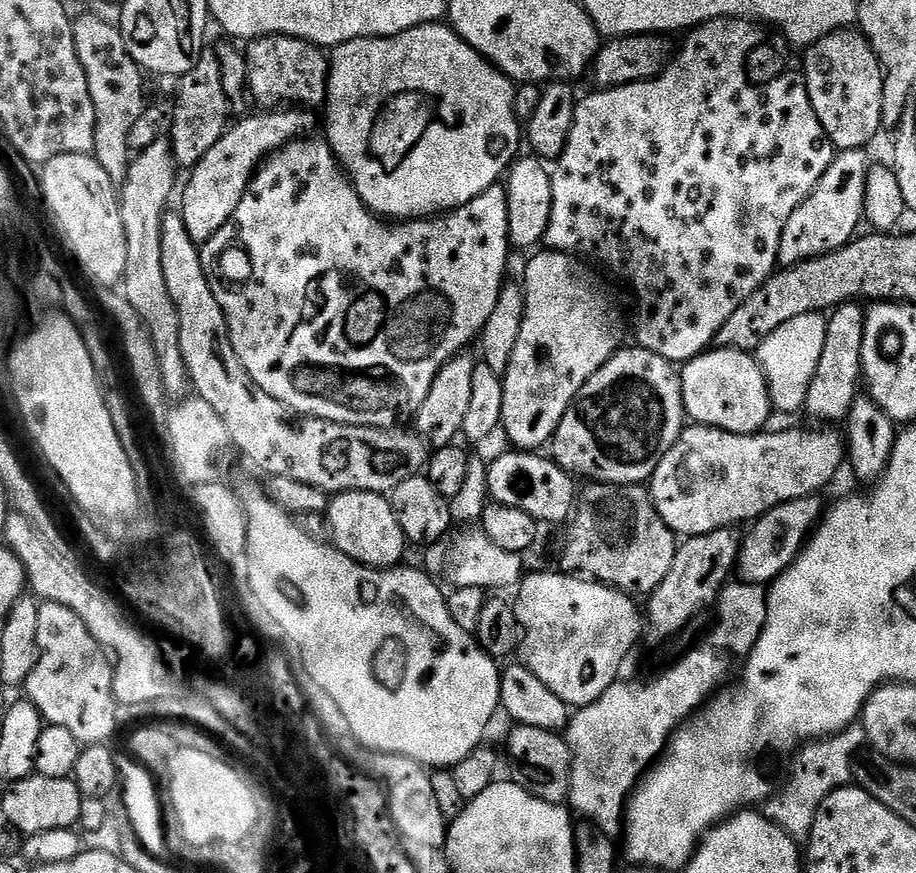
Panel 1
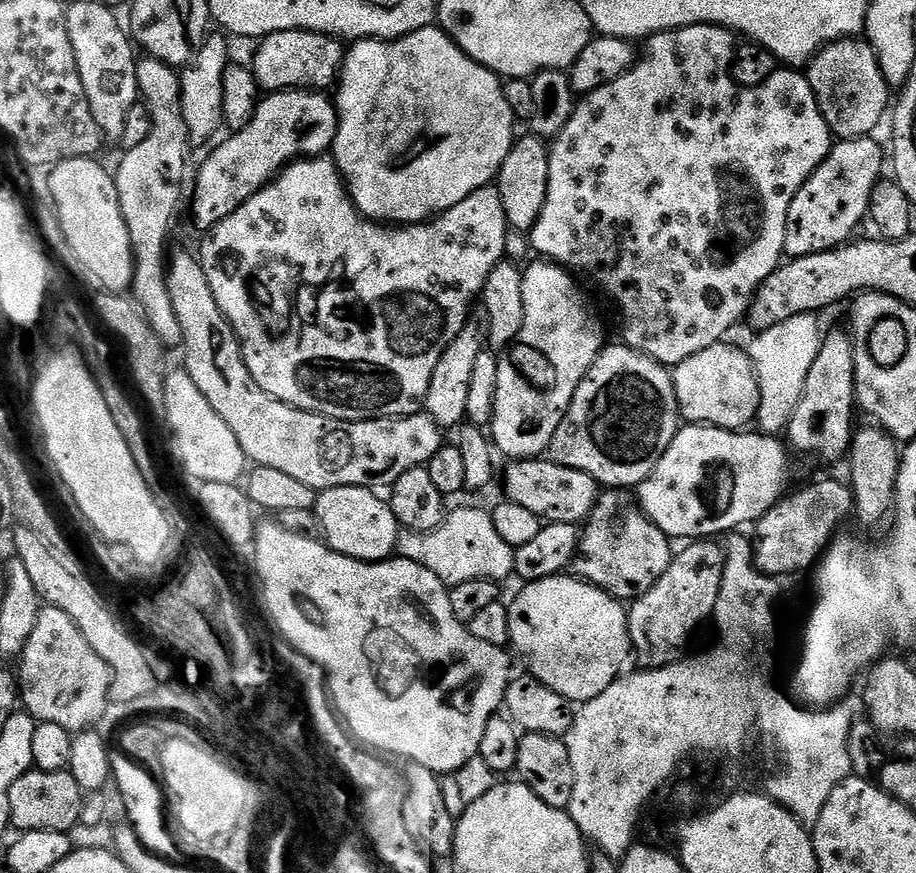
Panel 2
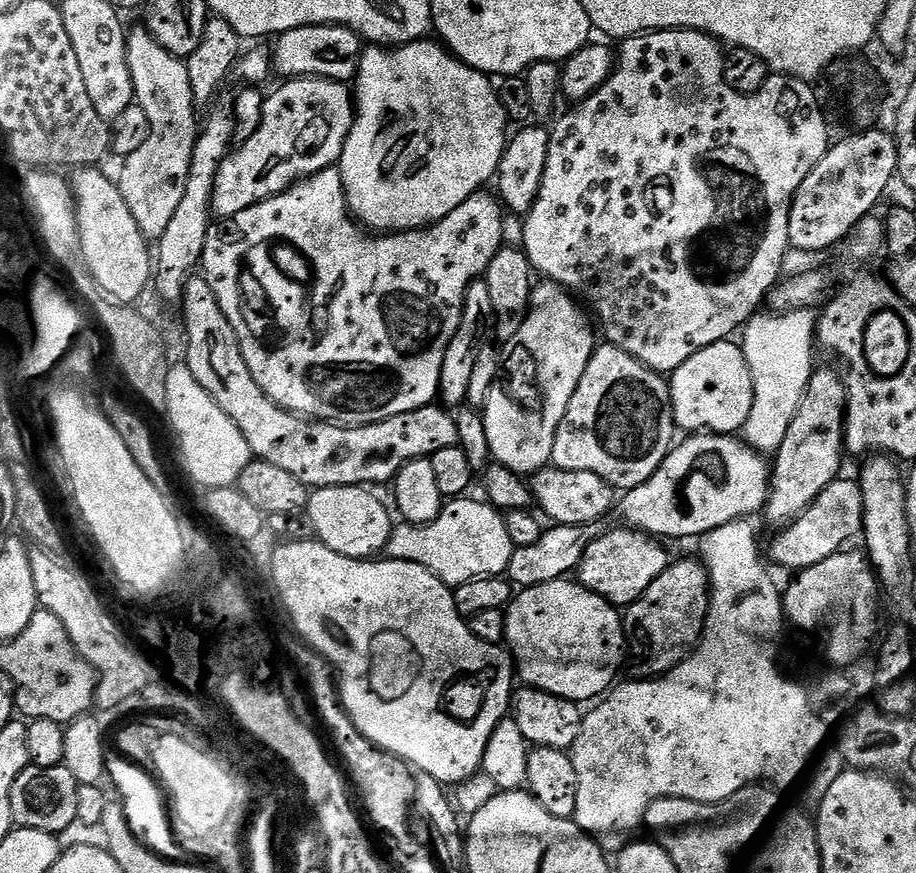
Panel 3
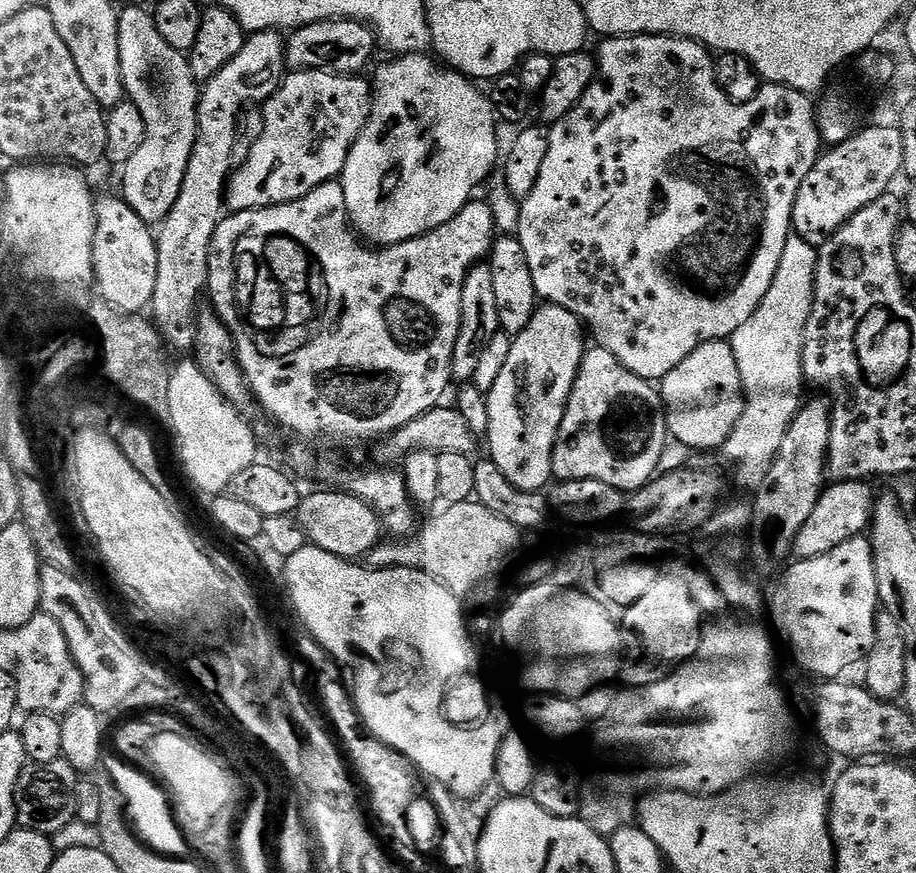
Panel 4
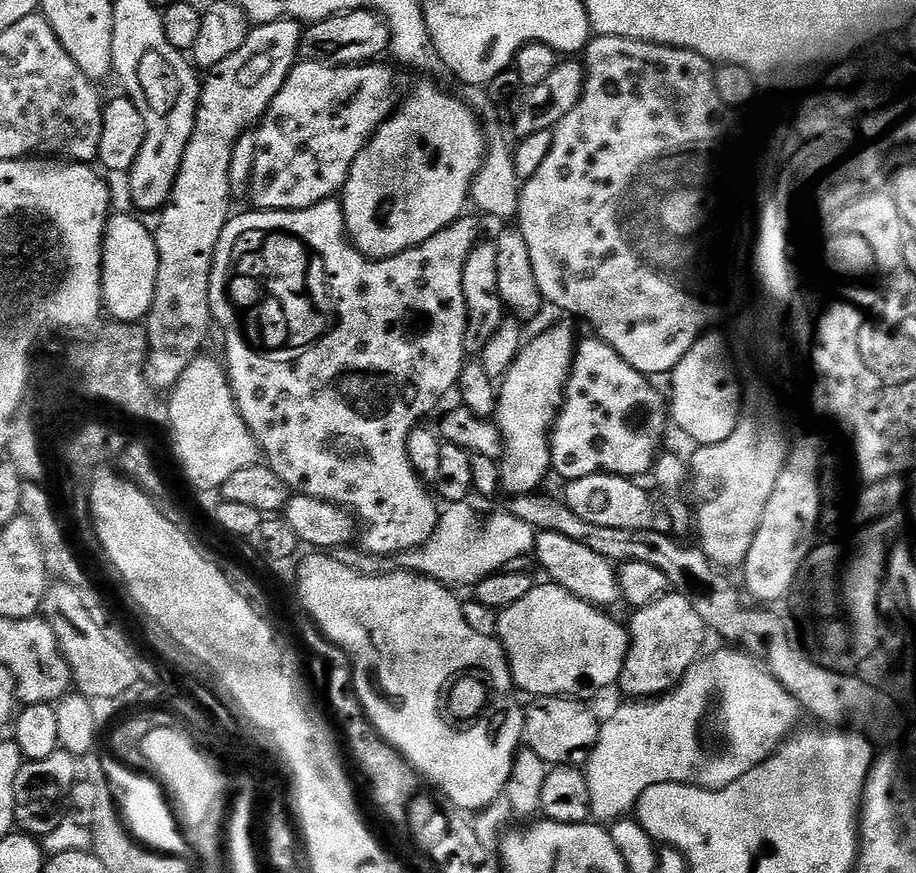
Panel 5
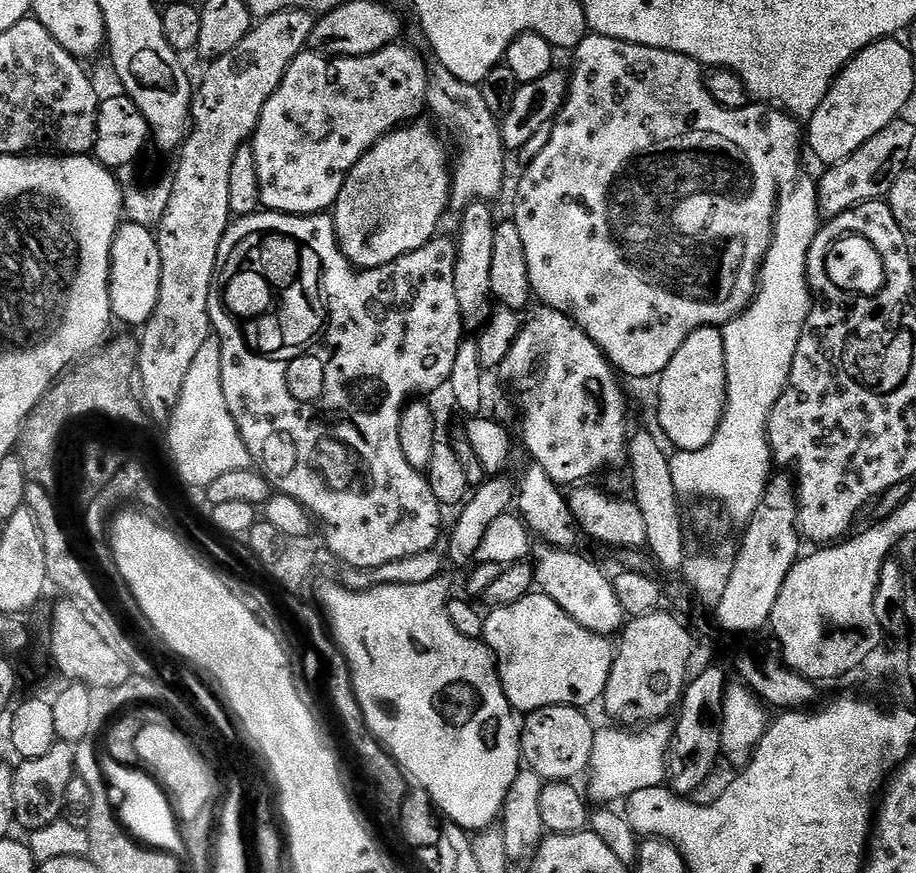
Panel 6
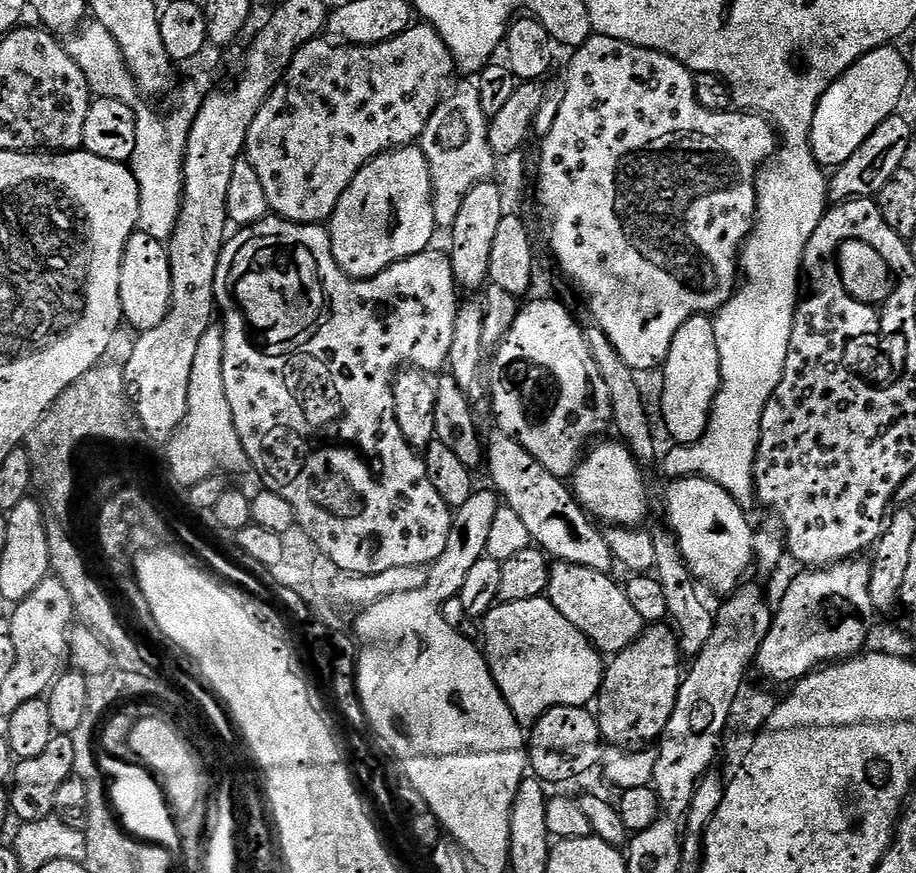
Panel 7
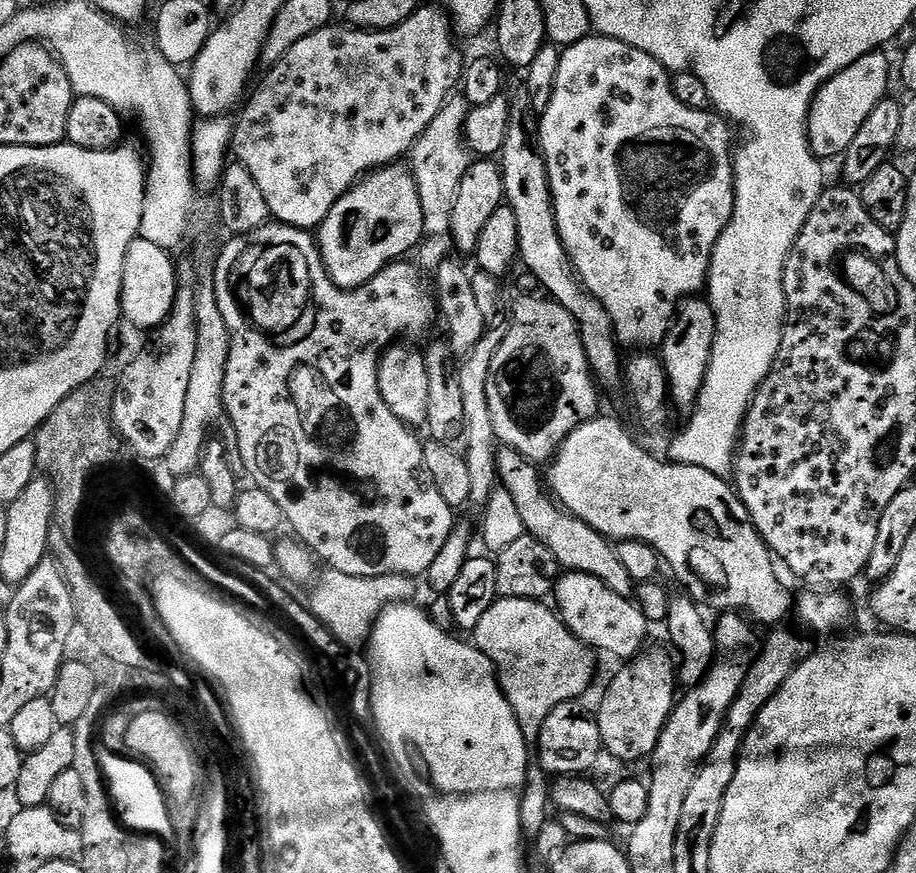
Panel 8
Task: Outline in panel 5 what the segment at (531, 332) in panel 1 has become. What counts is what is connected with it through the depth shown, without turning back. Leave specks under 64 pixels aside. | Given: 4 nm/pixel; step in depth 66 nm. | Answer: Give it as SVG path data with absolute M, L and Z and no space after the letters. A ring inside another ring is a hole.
M556 324L553 328L545 330L541 336L536 336L532 341L525 343L516 355L507 372L504 373L498 384L496 410L494 423L500 432L502 451L498 457L499 477L498 484L508 491L509 497L535 493L538 484L550 476L551 456L548 453L550 443L549 432L562 400L562 389L568 379L574 355L574 340L572 332L564 324Z

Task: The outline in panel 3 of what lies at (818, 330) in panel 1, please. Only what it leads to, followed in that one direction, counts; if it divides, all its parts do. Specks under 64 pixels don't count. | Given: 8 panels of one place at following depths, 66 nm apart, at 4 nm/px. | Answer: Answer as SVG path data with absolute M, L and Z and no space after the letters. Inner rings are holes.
M804 309L783 313L759 312L742 329L744 357L754 378L754 406L750 418L742 429L743 439L749 448L761 454L774 454L798 414L802 394L814 371L812 348L816 341L817 317Z

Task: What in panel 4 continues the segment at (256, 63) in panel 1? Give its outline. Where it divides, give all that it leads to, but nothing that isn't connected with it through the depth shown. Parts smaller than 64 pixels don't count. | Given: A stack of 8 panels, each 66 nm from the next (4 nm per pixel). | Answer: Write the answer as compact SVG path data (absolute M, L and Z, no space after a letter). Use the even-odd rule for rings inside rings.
M319 20L313 24L304 24L287 37L284 46L284 59L292 70L309 68L323 72L335 72L338 76L350 76L363 73L368 59L378 52L376 33L360 20Z

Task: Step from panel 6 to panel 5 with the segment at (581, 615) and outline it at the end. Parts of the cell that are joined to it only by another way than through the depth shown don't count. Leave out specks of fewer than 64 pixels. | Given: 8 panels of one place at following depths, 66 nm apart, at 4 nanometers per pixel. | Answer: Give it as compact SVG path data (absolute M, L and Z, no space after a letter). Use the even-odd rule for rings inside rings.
M537 531L532 554L548 574L547 579L563 588L573 598L596 608L605 608L604 606L617 603L617 575L616 570L613 570L615 567L599 554L585 548L583 544L558 533Z

